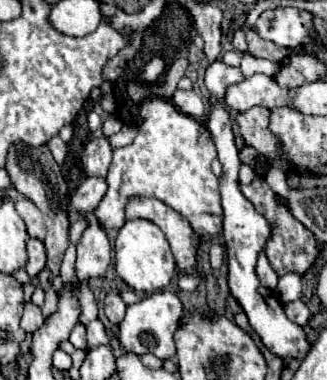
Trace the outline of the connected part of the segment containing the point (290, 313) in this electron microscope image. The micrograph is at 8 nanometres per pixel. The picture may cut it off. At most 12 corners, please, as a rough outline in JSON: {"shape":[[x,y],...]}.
{"shape":[[301,299],[285,303],[285,313],[297,325],[307,325],[309,309]]}

